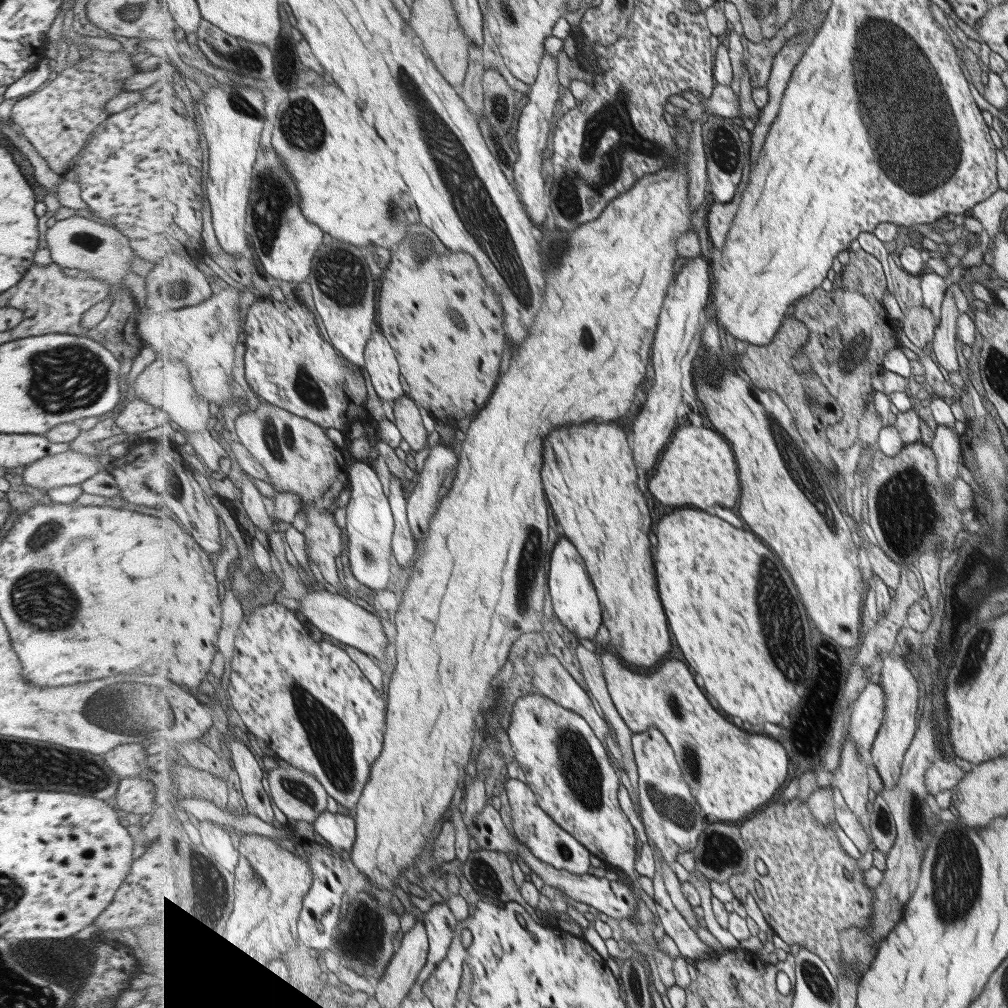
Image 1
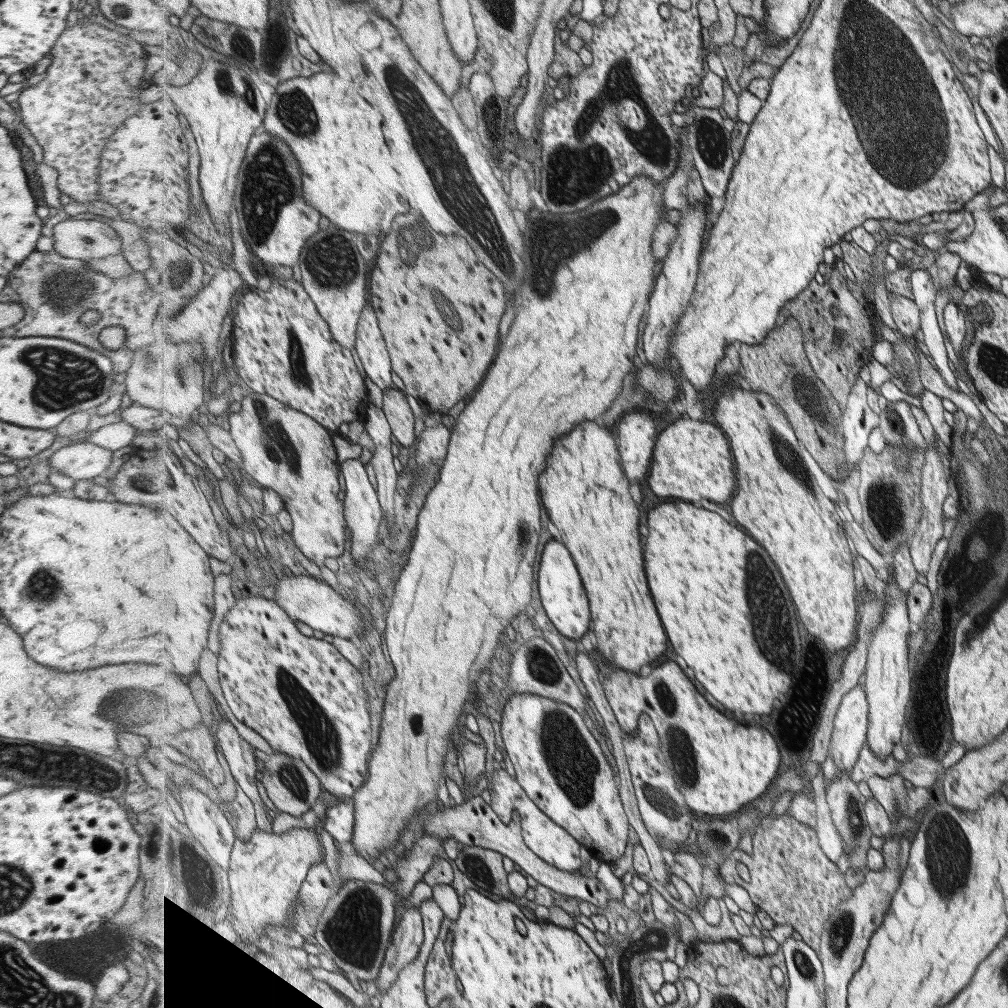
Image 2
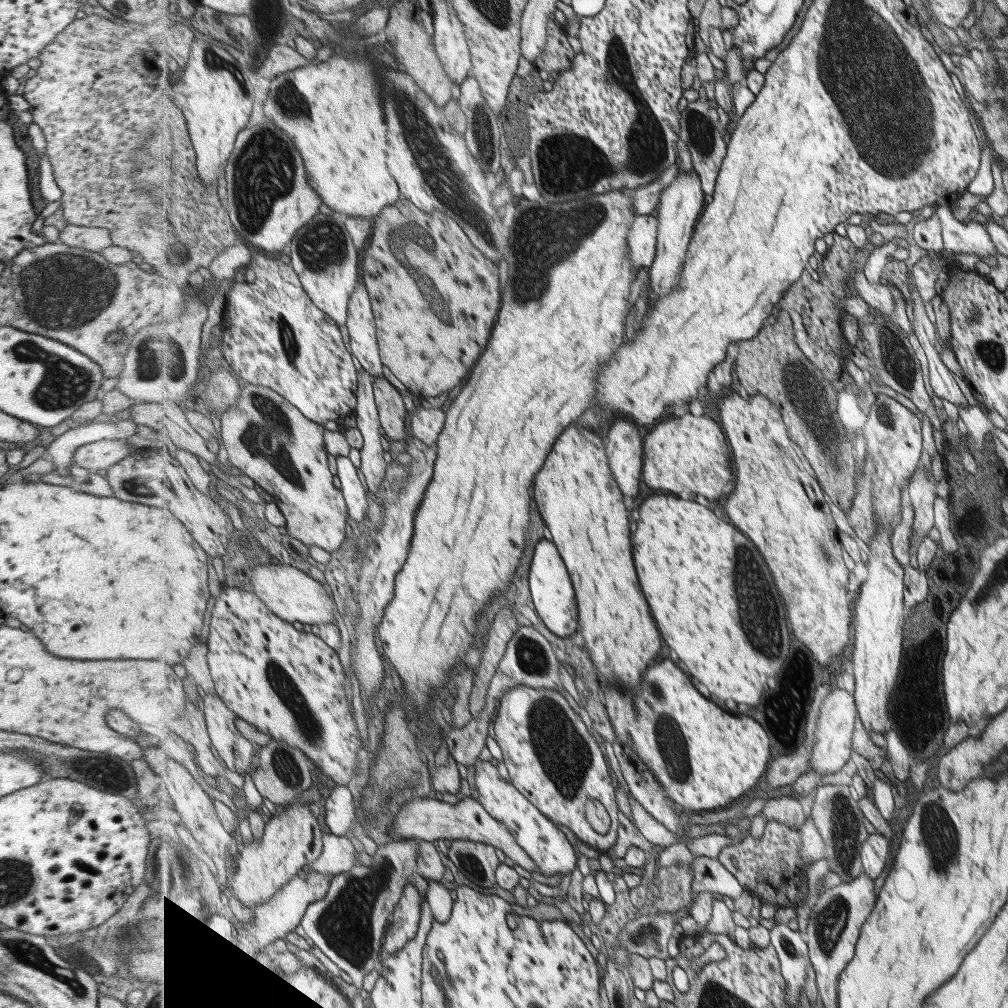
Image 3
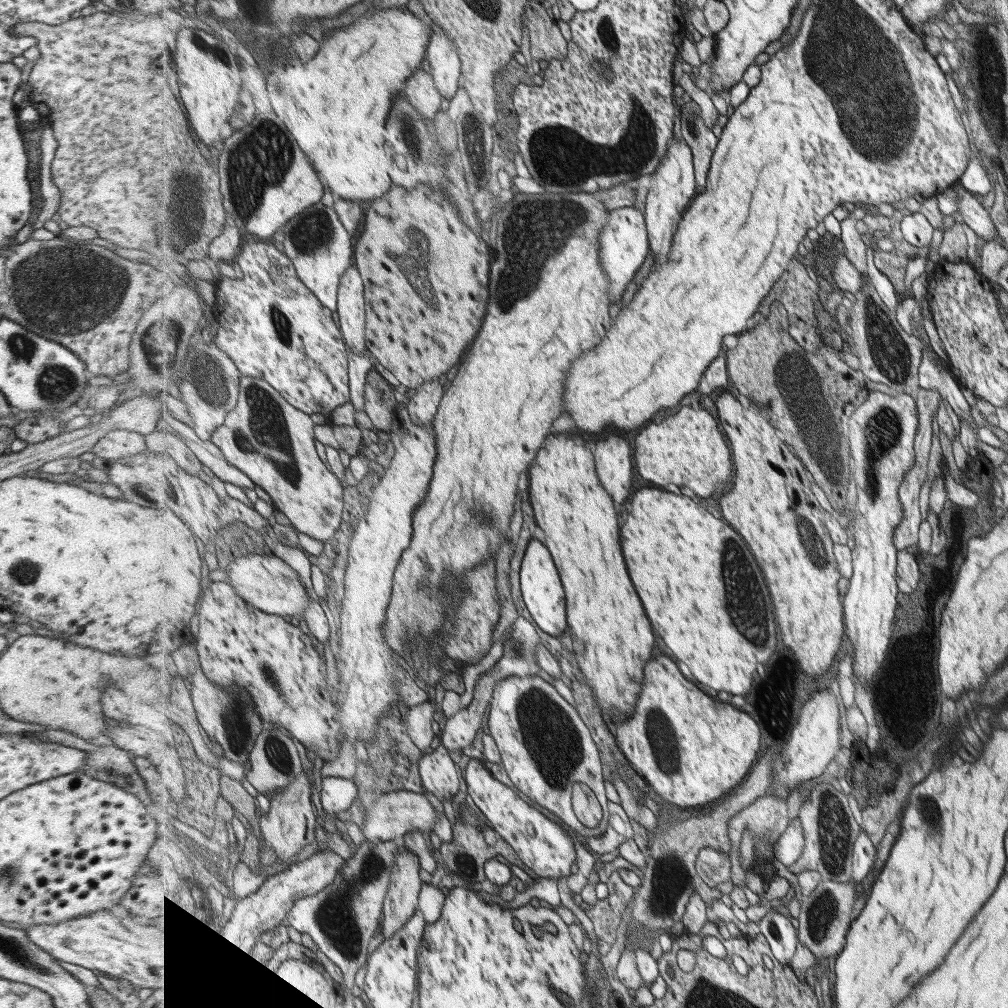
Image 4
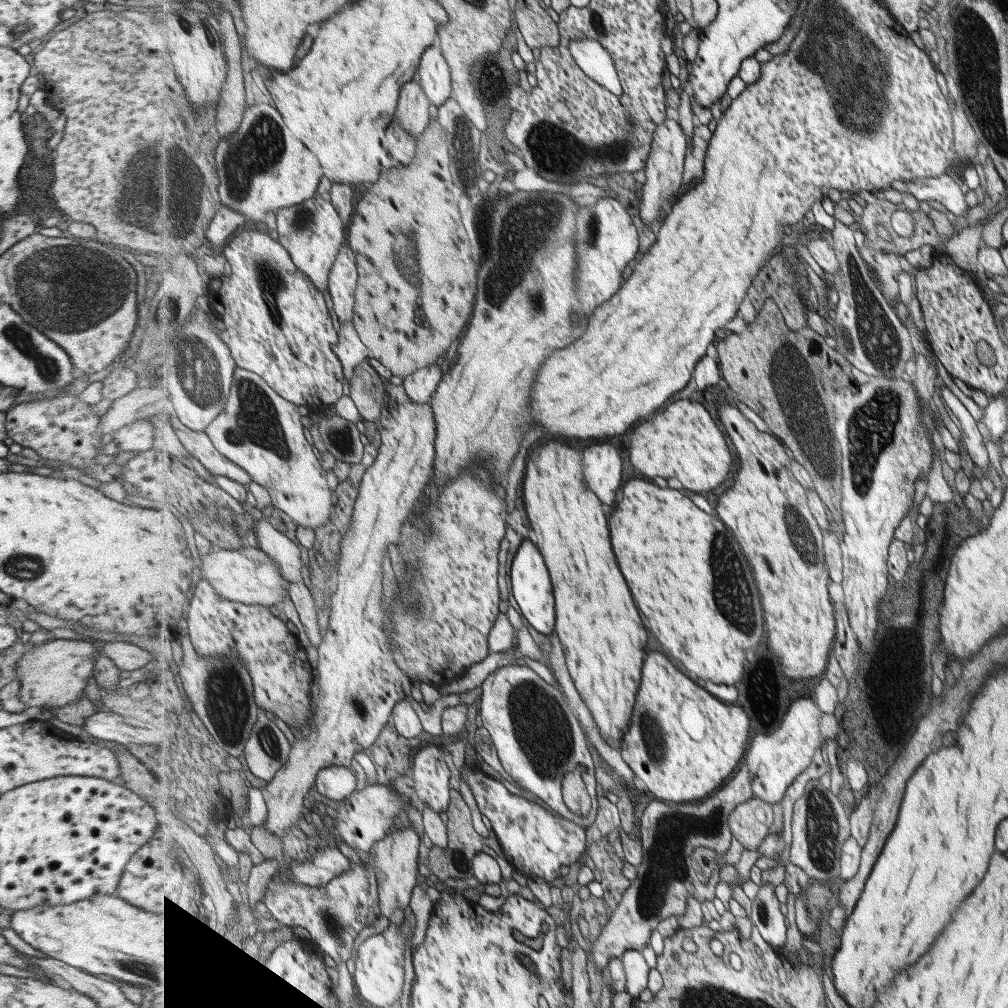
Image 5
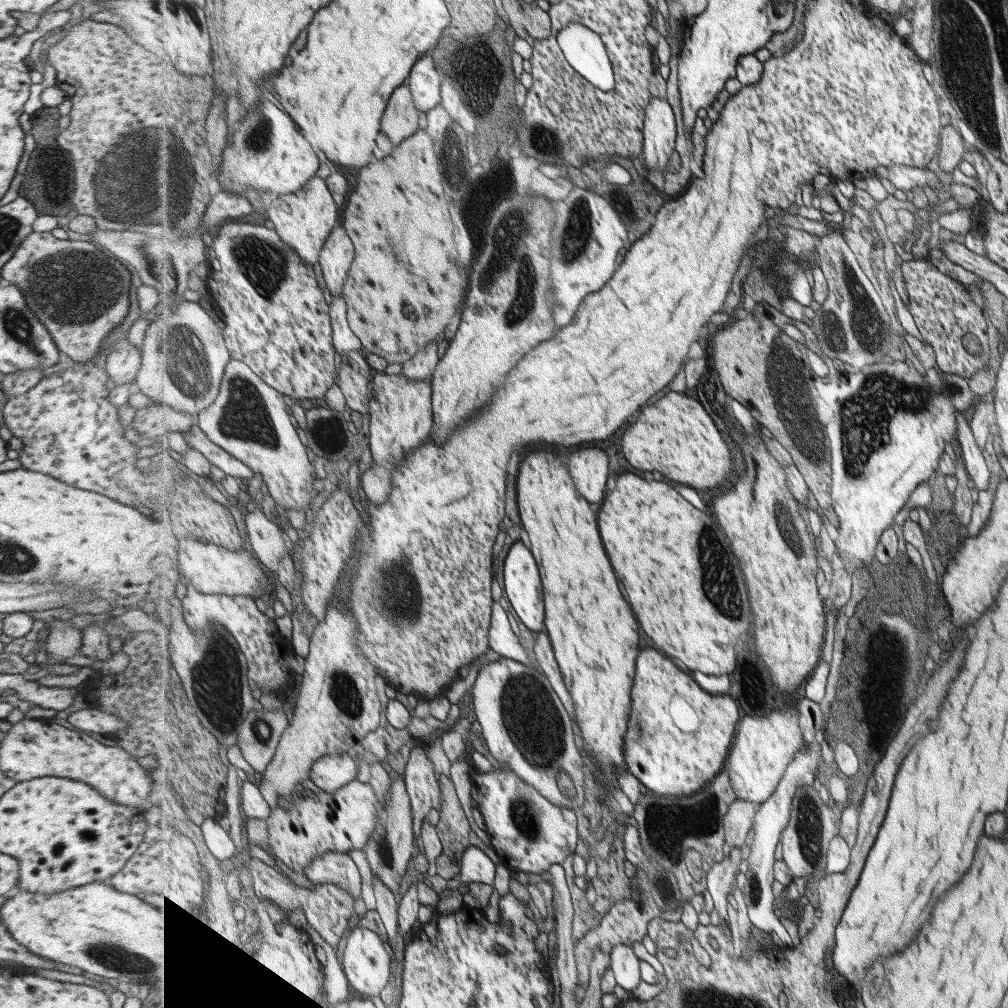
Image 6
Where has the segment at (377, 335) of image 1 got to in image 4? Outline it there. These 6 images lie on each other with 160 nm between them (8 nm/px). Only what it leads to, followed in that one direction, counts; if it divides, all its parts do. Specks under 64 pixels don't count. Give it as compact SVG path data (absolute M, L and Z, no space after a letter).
M352 263L341 279L338 294L340 327L347 346L361 355L367 350L367 310L365 310L365 284L359 270Z

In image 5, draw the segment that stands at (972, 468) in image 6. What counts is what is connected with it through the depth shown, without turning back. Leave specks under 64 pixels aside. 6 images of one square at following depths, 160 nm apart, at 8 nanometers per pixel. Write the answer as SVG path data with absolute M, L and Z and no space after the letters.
M941 385L939 389L945 406L949 408L953 416L957 418L957 422L959 422L961 438L964 440L968 458L972 460L976 468L981 470L981 475L987 476L990 464L987 460L987 451L983 446L984 439L981 438L981 434L975 427L975 420L947 387Z

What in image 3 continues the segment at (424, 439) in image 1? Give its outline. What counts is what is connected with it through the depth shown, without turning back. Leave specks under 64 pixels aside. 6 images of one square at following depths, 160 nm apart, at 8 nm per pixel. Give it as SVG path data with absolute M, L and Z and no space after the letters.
M383 376L376 377L374 393L385 434L397 441L405 440L407 436L407 408L405 408L403 396Z

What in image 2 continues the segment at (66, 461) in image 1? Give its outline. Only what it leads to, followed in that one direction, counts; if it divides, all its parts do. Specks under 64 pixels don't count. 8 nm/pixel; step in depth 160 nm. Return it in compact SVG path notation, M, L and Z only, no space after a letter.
M89 441L59 448L48 458L48 468L58 470L74 481L101 479L111 462L111 451Z

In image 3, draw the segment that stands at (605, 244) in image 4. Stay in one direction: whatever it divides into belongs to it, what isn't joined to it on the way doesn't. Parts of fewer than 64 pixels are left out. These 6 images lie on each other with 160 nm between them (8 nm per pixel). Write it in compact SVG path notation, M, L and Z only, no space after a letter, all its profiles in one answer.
M637 215L630 230L630 261L635 268L649 268L658 254L659 219Z

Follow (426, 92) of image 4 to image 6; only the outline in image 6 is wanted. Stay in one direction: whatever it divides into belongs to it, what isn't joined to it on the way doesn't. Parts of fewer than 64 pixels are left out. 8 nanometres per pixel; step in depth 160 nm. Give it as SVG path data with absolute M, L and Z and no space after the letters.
M407 86L397 88L391 95L386 114L383 115L383 134L396 146L419 131L421 110L415 106L411 89Z

